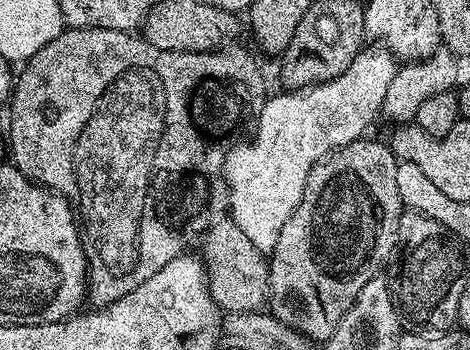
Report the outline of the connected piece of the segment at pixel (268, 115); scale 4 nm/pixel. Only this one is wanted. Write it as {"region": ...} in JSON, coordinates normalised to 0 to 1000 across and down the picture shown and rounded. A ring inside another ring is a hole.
{"region":[[[787,131],[766,149],[757,174],[723,209],[723,220],[666,237],[662,249],[609,254],[598,263],[602,271],[583,271],[574,286],[568,280],[538,366],[540,389],[526,409],[500,406],[481,443],[481,526],[489,534],[485,614],[549,717],[572,723],[583,714],[596,654],[604,654],[613,620],[621,620],[664,480],[719,423],[772,394],[785,377],[779,371],[787,349],[806,337],[817,266],[826,266],[826,243],[834,243],[834,220],[845,209],[849,183],[819,131]]]}

